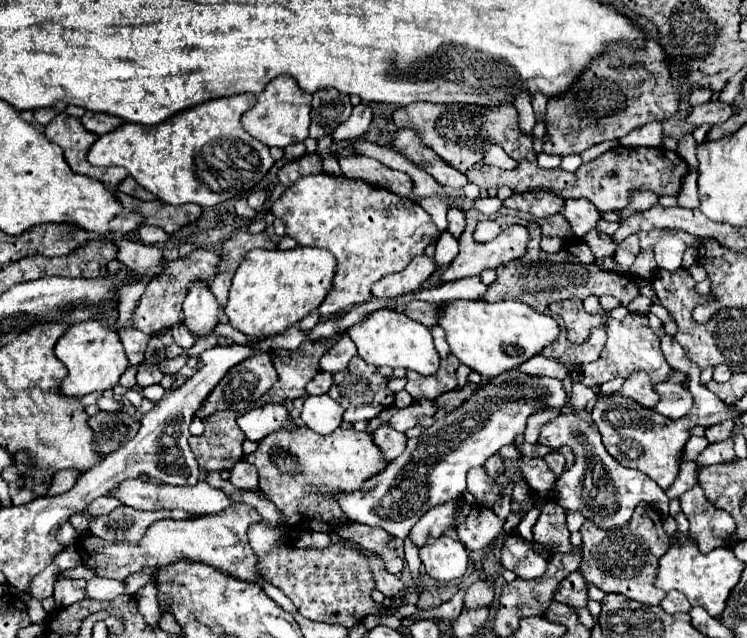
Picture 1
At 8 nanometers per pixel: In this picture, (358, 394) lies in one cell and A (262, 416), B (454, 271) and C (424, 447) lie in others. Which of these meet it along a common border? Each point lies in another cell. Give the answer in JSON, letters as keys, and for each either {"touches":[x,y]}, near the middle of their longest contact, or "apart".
{"A":"apart","B":"apart","C":"apart"}

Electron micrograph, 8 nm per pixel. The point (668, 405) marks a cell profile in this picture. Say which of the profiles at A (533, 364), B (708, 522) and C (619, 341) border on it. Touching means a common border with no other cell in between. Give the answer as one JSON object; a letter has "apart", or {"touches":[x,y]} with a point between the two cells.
{"A":"apart","B":"apart","C":{"touches":[666,380]}}

